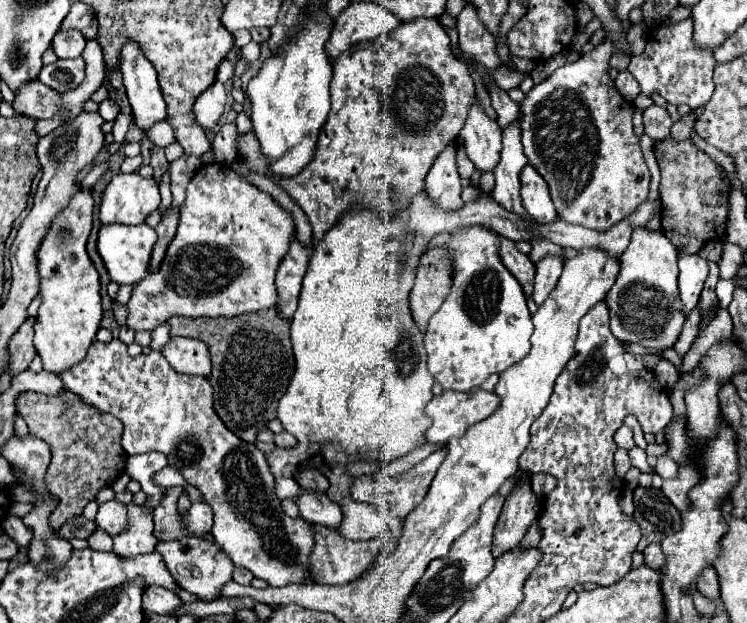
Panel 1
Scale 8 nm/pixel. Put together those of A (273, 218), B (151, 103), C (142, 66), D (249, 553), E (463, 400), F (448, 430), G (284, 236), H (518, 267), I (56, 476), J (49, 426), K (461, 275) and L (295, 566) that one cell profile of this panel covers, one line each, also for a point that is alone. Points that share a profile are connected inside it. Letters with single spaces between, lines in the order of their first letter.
A G
B C
D L
E F
H
I J
K

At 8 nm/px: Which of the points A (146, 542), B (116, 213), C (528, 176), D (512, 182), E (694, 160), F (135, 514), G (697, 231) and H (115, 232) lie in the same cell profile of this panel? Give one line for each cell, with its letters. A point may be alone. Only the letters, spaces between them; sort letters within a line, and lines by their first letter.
A F
B
C
D
E G
H

